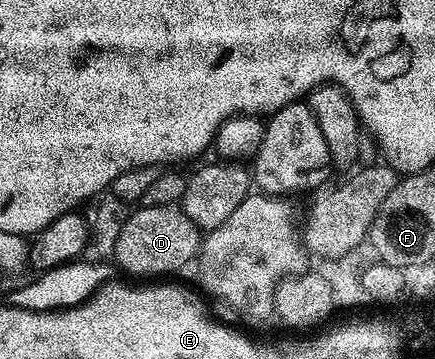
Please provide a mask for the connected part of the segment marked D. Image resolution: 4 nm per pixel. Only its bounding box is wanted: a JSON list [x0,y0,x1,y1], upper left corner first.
[114,205,202,274]

